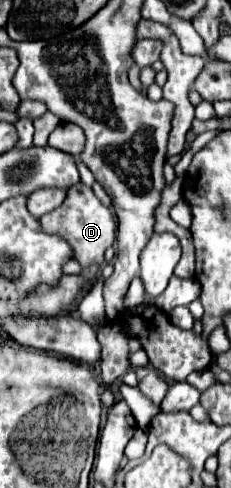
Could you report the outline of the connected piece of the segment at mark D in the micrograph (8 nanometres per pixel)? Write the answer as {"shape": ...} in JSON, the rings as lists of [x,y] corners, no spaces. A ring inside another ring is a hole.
{"shape":[[[82,182],[70,186],[62,206],[58,206],[50,214],[42,216],[40,222],[42,222],[42,230],[46,230],[46,234],[62,234],[62,238],[66,238],[70,242],[70,246],[74,246],[74,258],[84,268],[94,262],[102,264],[106,248],[112,246],[116,240],[116,218],[114,218],[112,210],[106,208],[96,198],[92,188]]]}

